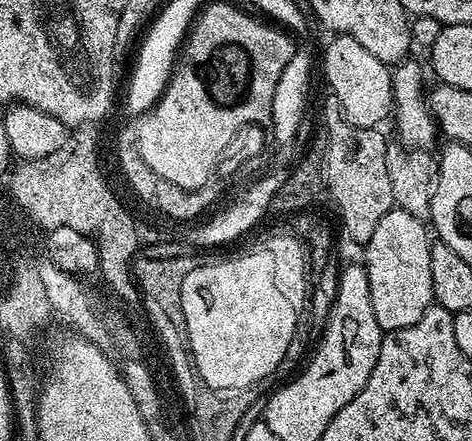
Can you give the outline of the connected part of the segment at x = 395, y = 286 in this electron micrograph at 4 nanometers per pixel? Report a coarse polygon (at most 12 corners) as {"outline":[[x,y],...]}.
{"outline":[[394,206],[363,247],[382,332],[434,306],[431,231]]}

